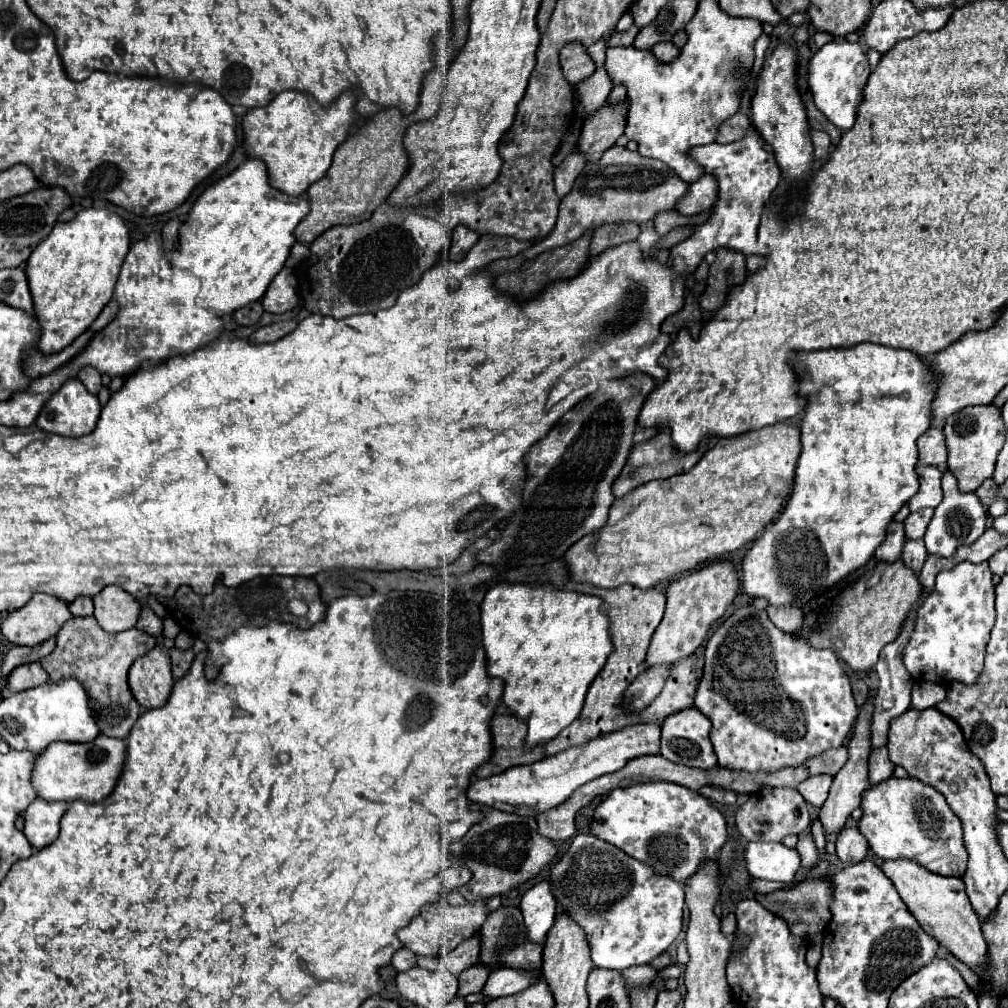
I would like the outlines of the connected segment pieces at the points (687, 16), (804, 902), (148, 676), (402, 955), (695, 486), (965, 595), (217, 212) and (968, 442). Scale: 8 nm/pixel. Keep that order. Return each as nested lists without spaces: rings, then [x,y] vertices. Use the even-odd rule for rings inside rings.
[[[668,1],[656,21],[640,29],[634,45],[638,49],[650,49],[654,43],[672,41],[672,35],[676,35],[686,27],[686,23],[690,23],[696,9],[698,1]]]
[[[822,861],[820,865],[812,867],[802,881],[796,881],[792,889],[778,889],[768,895],[756,895],[756,899],[762,907],[770,909],[774,915],[778,913],[788,923],[790,933],[794,937],[810,939],[810,937],[822,933],[824,927],[828,927],[828,921],[832,919],[830,903],[834,897],[834,889],[832,889],[832,879],[830,879],[828,869],[830,869],[830,863]]]
[[[162,647],[150,649],[146,655],[138,657],[132,663],[128,683],[132,695],[144,709],[154,709],[166,703],[174,685],[170,655]]]
[[[400,949],[394,953],[392,957],[392,965],[398,969],[398,971],[408,971],[412,967],[416,967],[416,955],[410,951],[410,949]]]
[[[776,423],[738,437],[720,437],[688,473],[644,483],[630,491],[630,495],[616,499],[610,507],[606,525],[600,531],[582,537],[570,547],[570,551],[566,551],[564,561],[570,569],[572,581],[588,581],[598,587],[630,583],[648,589],[660,581],[670,581],[684,571],[692,571],[696,565],[712,561],[722,553],[736,551],[764,531],[780,511],[792,487],[798,455],[800,431],[796,425]]]
[[[958,563],[950,571],[942,571],[936,577],[936,587],[928,595],[928,599],[922,603],[916,615],[916,625],[910,635],[910,643],[904,649],[904,665],[908,673],[914,677],[914,681],[934,681],[934,683],[946,683],[946,681],[962,681],[972,685],[976,677],[980,675],[984,667],[984,653],[986,643],[990,639],[990,631],[994,627],[996,613],[994,613],[994,583],[992,583],[992,571],[988,569],[988,563]]]
[[[258,157],[248,159],[236,171],[210,185],[198,197],[188,219],[180,227],[180,247],[172,257],[172,265],[176,269],[190,271],[202,281],[202,289],[196,301],[200,307],[214,309],[218,315],[232,313],[260,299],[266,293],[270,281],[282,269],[284,261],[290,255],[292,245],[296,243],[294,237],[296,225],[308,211],[310,211],[310,201],[306,193],[300,197],[292,197],[292,195],[284,195],[282,191],[276,191],[268,181],[266,163]]]
[[[994,403],[974,405],[964,407],[962,411],[956,411],[946,419],[944,437],[948,445],[948,469],[954,471],[958,487],[968,493],[976,491],[984,483],[984,479],[992,477],[998,451],[1006,441],[1006,425],[1002,423],[1002,413],[998,407],[994,407]]]

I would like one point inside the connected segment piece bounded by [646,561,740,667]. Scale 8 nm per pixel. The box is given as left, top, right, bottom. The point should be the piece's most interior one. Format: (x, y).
(694, 603)

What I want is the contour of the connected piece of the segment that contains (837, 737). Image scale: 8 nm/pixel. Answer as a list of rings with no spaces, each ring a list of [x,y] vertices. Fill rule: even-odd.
[[[752,605],[736,609],[708,639],[704,663],[694,707],[712,721],[710,741],[720,767],[770,773],[780,771],[782,767],[798,767],[808,759],[846,743],[858,707],[838,657],[830,649],[814,649],[806,645],[806,641],[792,639],[792,635],[780,631],[770,621],[764,609]]]

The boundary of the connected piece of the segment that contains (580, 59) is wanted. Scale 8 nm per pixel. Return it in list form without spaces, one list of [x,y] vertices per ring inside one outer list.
[[[568,43],[566,47],[562,47],[560,67],[562,67],[564,79],[570,85],[576,85],[576,83],[588,79],[596,71],[596,65],[586,55],[586,51],[584,51],[584,47],[580,43]]]

